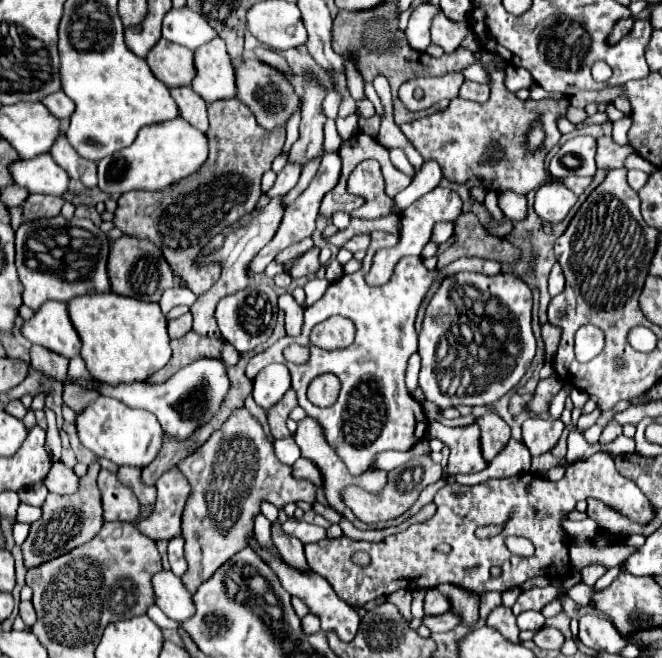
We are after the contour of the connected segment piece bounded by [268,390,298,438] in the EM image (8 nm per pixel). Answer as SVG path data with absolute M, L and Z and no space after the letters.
M288 390L282 400L276 404L276 408L270 408L268 410L268 424L270 424L270 430L272 430L272 436L274 438L286 438L286 436L292 436L286 428L286 420L288 420L288 414L290 410L298 406L298 400L296 400L296 392L294 390Z

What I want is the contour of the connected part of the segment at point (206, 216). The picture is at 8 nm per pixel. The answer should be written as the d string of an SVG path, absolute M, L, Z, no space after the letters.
M218 100L208 108L210 154L198 174L160 192L126 192L118 198L114 226L126 236L152 240L168 260L174 276L194 294L204 294L220 276L220 264L198 262L200 252L224 228L250 214L262 196L260 180L272 160L282 152L286 132L268 132L256 124L254 114L240 100Z

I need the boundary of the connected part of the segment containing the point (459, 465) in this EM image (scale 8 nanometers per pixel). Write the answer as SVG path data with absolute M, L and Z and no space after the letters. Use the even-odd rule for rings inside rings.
M429 422L428 436L440 439L450 449L448 476L470 474L486 468L484 458L472 458L472 452L480 452L480 430L476 424L463 427L448 427L440 422Z

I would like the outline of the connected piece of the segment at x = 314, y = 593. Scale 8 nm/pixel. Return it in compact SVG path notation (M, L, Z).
M252 536L252 540L250 540L250 546L274 568L274 572L278 574L284 590L286 590L288 594L298 596L300 600L304 600L306 606L310 608L310 612L312 612L314 616L320 616L320 626L322 626L324 632L326 632L326 630L336 630L336 634L340 636L342 642L352 642L352 640L354 640L354 636L356 636L356 632L358 632L358 626L360 626L360 616L358 616L358 612L356 612L352 606L348 606L346 602L342 602L342 600L336 596L336 592L332 590L332 586L330 586L322 576L318 576L318 574L314 574L314 572L312 572L312 574L306 574L306 572L294 570L292 566L288 566L288 564L284 564L284 562L274 560L268 552L264 552L264 550L258 546L258 542L254 540L254 536Z

